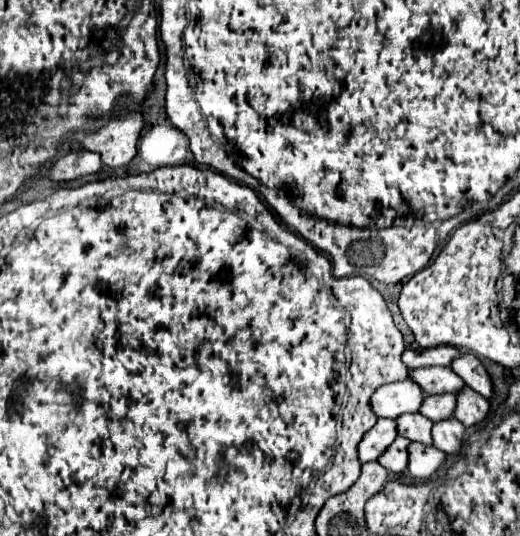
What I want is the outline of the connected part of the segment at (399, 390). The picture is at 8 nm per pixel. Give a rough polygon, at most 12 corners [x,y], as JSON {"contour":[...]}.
{"contour":[[414,380],[384,384],[372,396],[380,418],[418,412],[424,390]]}

